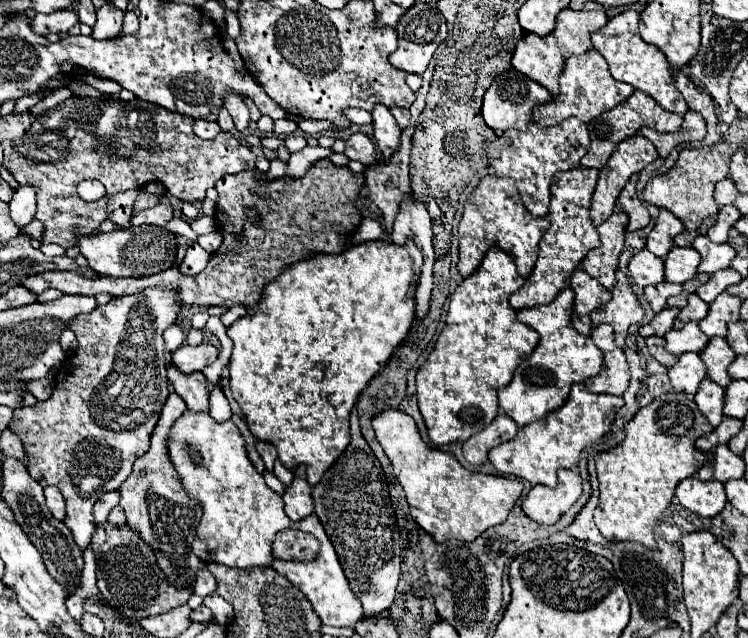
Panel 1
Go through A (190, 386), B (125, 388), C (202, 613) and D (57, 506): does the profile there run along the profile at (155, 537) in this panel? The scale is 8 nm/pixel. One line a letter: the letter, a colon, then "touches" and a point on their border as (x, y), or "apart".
A: touches (181, 399)
B: touches (148, 443)
C: apart
D: apart

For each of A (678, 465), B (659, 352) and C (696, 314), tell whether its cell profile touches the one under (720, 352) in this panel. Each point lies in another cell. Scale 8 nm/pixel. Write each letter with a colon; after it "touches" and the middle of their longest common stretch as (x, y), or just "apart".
A: apart
B: apart
C: apart

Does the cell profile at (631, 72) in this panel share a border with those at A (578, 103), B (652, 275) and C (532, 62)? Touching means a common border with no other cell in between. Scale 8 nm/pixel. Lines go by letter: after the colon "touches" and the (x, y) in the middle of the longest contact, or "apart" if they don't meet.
A: touches (609, 70)
B: apart
C: touches (595, 31)

